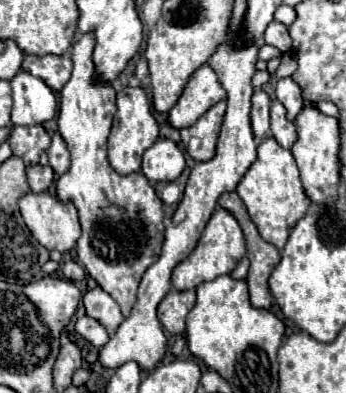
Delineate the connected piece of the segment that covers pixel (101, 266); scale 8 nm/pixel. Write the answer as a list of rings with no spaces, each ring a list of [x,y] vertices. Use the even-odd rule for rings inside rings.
[[[81,34],[73,46],[73,72],[61,90],[59,106],[59,134],[71,152],[71,168],[57,180],[59,202],[71,202],[81,218],[83,234],[77,242],[77,258],[87,274],[121,306],[127,318],[133,304],[143,272],[153,264],[161,252],[163,242],[163,202],[151,188],[149,180],[141,174],[117,174],[107,160],[107,138],[113,122],[115,90],[111,84],[95,84],[95,66],[91,60],[95,46],[93,34]],[[97,232],[107,232],[117,238],[115,258],[99,254],[93,246]]]

